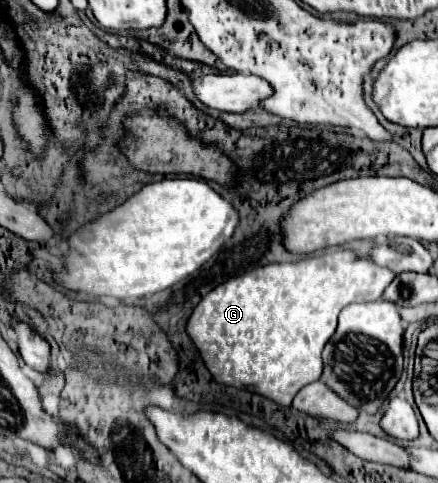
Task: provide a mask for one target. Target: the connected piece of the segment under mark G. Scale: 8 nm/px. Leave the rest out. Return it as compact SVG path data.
M329 250L305 256L297 262L273 262L213 288L193 310L187 322L187 334L199 348L201 358L217 382L263 394L283 406L291 406L295 394L301 390L293 402L293 408L317 418L353 422L357 418L357 410L335 394L323 380L319 380L323 372L321 352L337 328L341 308L353 302L371 302L381 298L383 290L395 276L397 274L393 270L377 266L371 256L361 258L353 250Z

